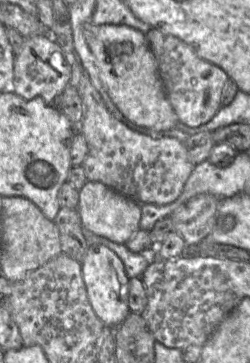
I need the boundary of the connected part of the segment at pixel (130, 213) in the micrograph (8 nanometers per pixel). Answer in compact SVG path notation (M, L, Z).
M87 181L79 190L77 211L84 229L116 243L125 243L138 231L141 205L135 200L97 181Z

